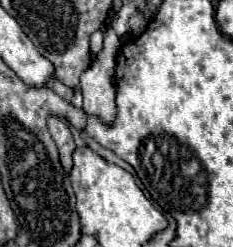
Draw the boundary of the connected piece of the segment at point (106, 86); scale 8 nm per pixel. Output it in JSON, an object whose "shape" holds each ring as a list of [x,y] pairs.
{"shape":[[[109,26],[105,30],[103,50],[93,60],[93,64],[81,74],[81,92],[83,92],[83,110],[87,114],[99,116],[103,122],[115,120],[115,88],[113,88],[113,70],[115,56],[119,52],[119,38]]]}

